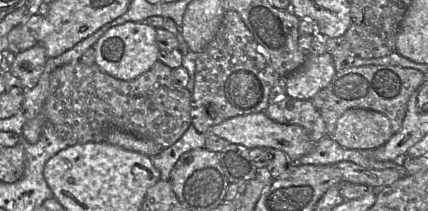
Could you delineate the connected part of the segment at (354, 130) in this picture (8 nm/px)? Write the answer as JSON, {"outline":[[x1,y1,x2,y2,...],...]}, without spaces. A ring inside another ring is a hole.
{"outline":[[352,108,337,120,332,139,346,149,374,150,384,145,393,134,391,122,384,114]]}

